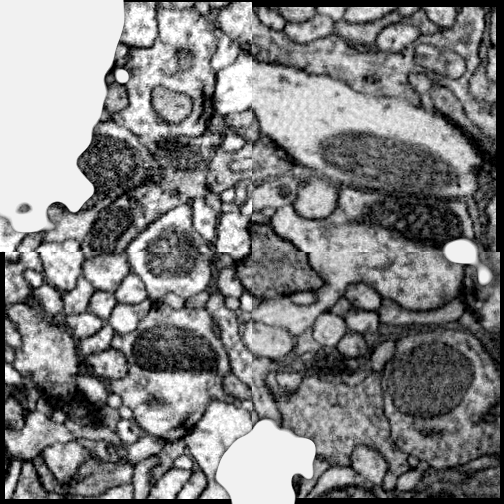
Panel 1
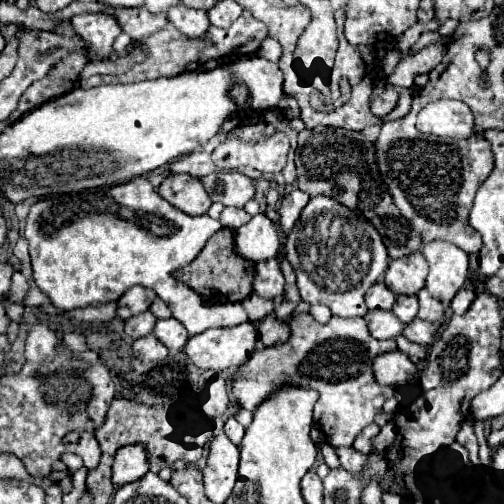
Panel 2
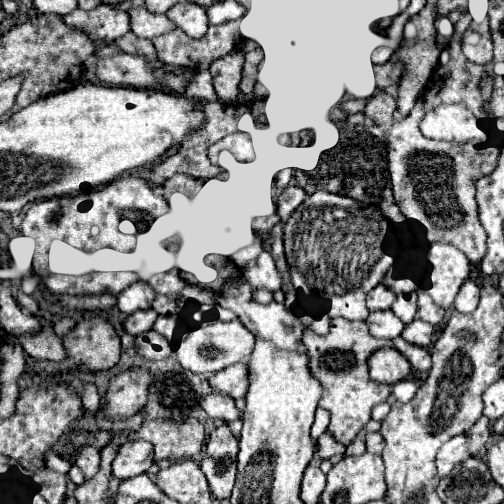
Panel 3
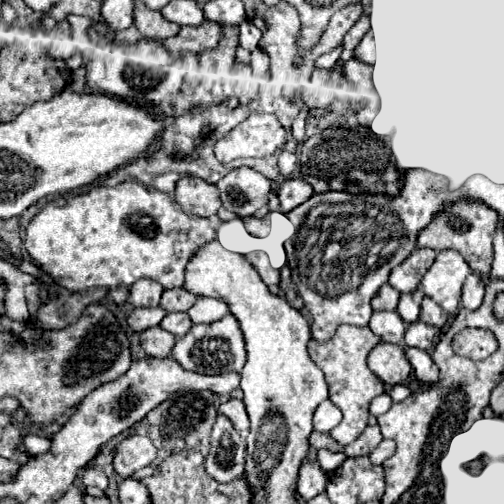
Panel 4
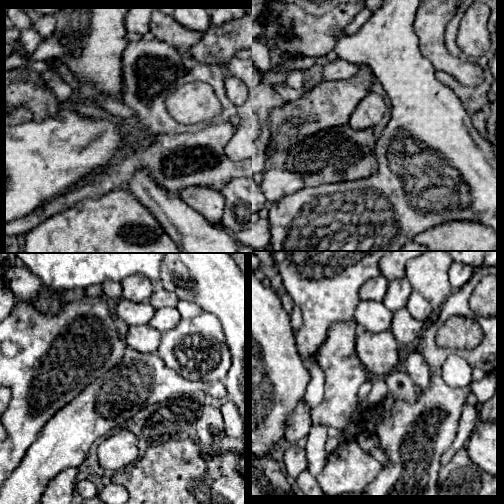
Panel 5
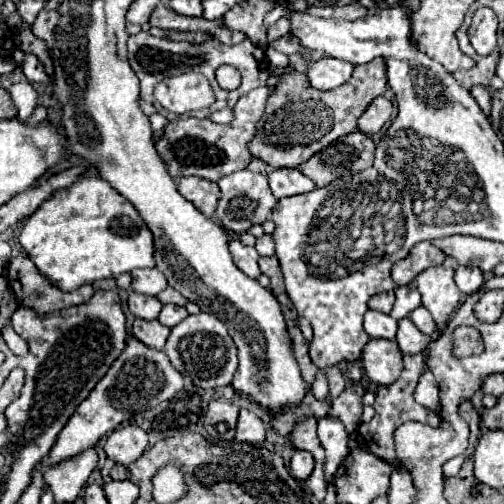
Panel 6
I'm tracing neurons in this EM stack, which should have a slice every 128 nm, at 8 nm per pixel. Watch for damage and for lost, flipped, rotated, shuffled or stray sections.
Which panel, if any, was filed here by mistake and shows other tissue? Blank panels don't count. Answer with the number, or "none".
none

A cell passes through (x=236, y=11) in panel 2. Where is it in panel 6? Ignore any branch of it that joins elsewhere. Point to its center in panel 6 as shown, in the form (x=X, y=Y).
(x=215, y=9)

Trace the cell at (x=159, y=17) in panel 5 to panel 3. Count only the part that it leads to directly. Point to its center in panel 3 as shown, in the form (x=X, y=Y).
(x=145, y=25)

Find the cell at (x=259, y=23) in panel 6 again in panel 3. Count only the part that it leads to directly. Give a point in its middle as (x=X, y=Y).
(x=227, y=71)

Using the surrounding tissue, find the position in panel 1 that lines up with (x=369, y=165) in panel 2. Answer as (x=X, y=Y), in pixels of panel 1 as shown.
(x=134, y=166)

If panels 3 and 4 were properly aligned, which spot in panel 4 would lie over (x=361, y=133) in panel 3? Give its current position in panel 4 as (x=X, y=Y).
(x=365, y=134)

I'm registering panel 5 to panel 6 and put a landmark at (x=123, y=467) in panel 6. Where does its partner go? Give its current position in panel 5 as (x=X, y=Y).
(x=115, y=468)

